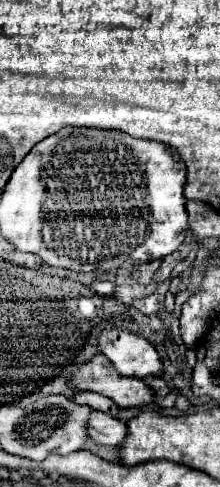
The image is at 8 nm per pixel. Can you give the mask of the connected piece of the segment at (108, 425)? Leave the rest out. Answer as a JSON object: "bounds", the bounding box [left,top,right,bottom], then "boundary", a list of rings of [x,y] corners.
{"bounds":[88,411,128,447],"boundary":[[[92,411],[88,425],[90,425],[90,437],[102,445],[116,447],[128,435],[128,425],[124,421],[110,417],[102,411]]]}

